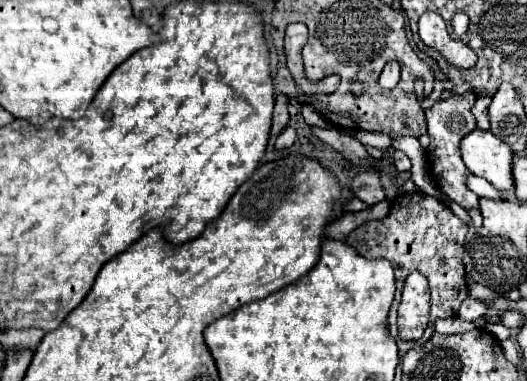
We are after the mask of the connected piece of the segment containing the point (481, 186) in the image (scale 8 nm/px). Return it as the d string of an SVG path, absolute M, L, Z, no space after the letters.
M472 173L466 175L468 179L468 189L472 189L478 197L492 197L492 199L500 199L500 191L496 187L492 187L486 179L482 177L476 177Z

